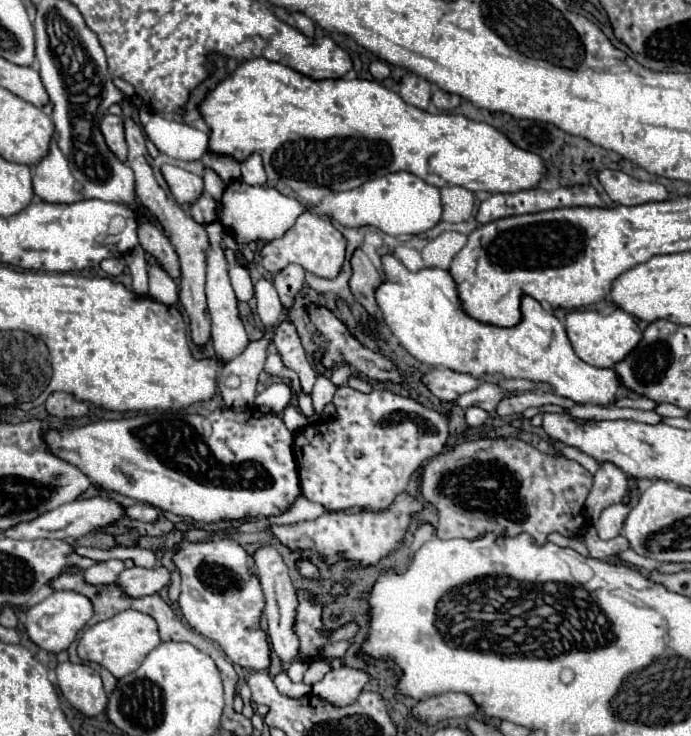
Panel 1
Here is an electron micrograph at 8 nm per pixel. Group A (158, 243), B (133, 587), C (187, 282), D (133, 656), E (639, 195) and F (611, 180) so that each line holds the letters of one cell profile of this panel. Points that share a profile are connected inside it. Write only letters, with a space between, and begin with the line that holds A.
A
B
C
D
E F

